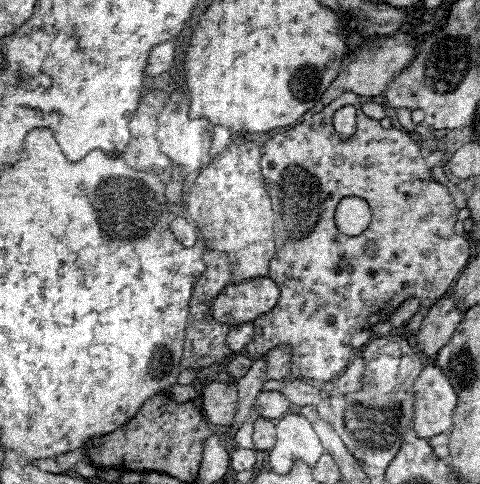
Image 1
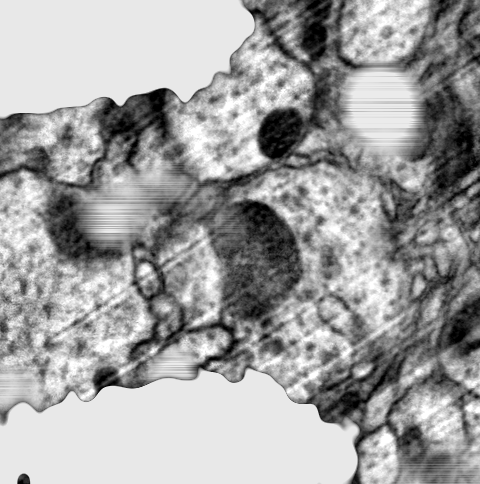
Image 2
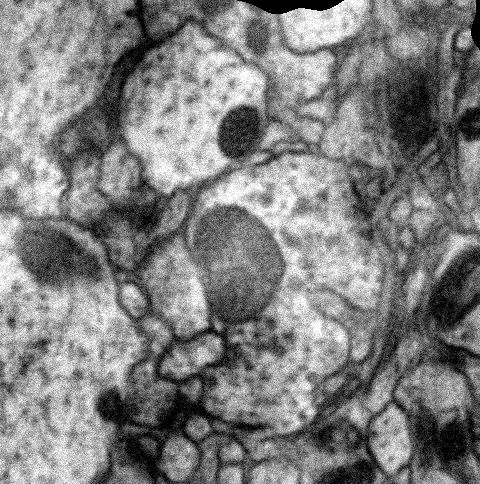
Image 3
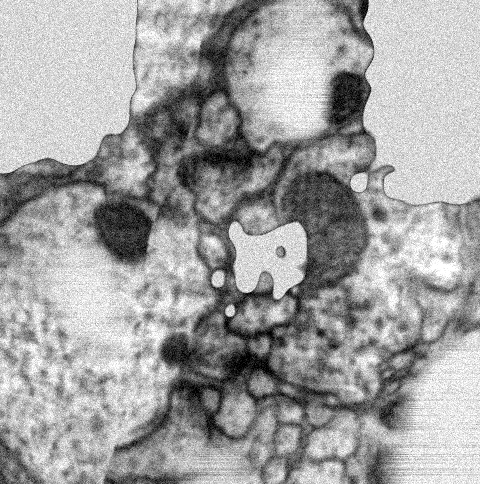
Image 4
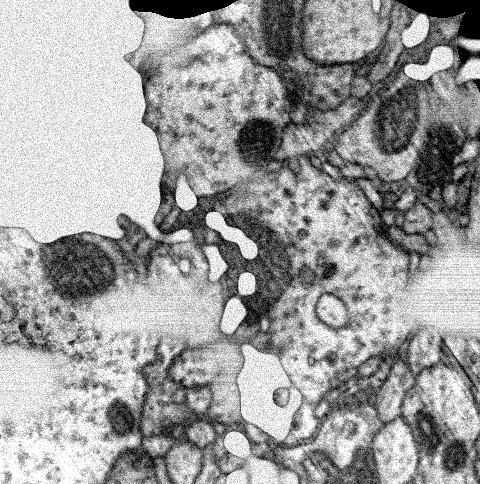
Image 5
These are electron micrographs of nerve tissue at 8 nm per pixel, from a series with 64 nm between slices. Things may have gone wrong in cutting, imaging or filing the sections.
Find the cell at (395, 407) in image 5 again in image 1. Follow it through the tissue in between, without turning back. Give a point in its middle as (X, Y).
(443, 319)

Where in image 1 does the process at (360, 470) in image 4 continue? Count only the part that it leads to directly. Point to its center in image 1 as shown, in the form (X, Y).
(327, 473)

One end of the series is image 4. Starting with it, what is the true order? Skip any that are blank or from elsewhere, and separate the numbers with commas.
4, 3, 2, 5, 1

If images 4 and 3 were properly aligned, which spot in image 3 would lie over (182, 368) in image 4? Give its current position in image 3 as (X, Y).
(117, 420)

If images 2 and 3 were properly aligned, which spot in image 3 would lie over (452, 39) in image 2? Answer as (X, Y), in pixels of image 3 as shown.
(392, 10)

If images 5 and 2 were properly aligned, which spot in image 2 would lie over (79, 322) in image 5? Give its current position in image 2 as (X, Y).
(80, 292)

